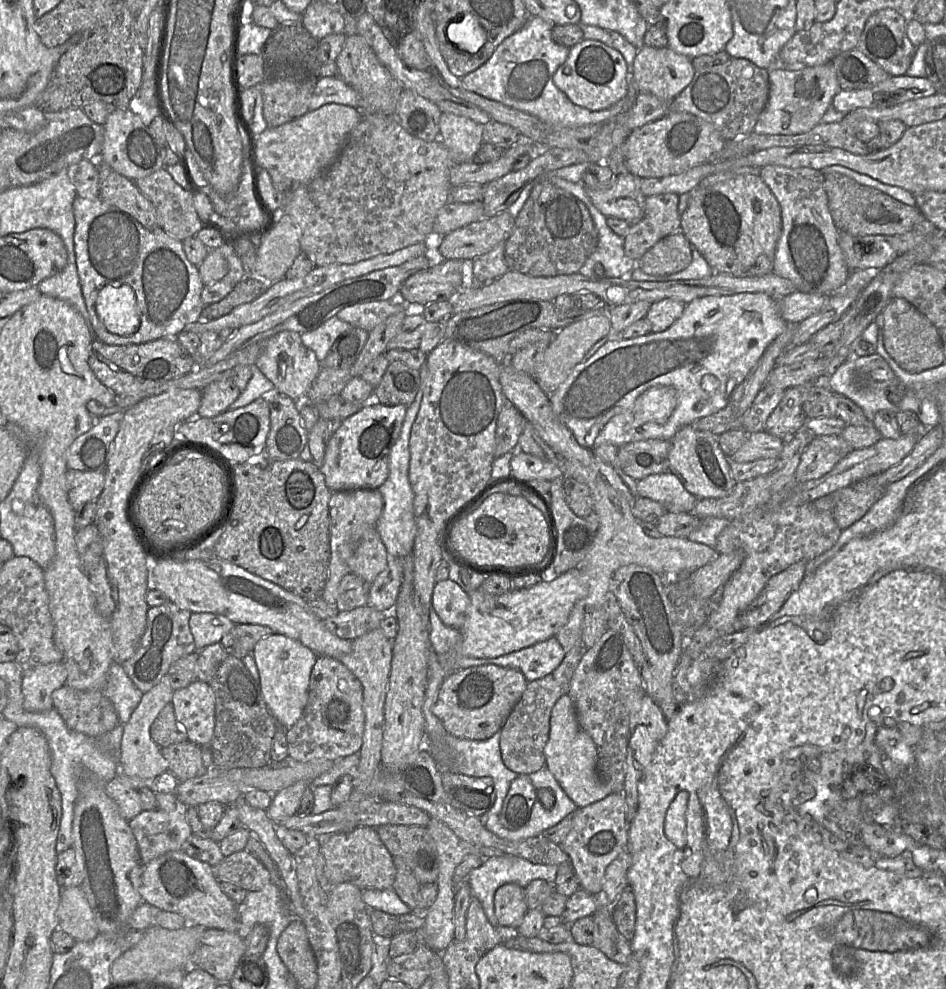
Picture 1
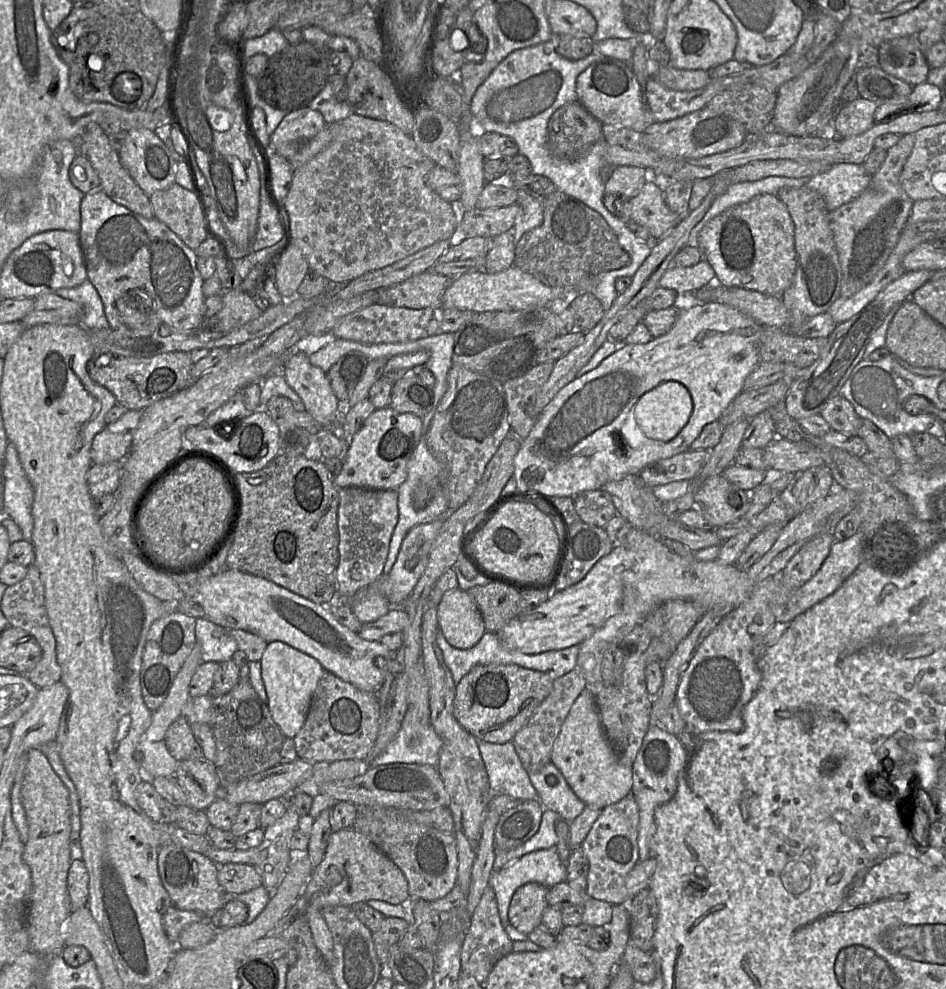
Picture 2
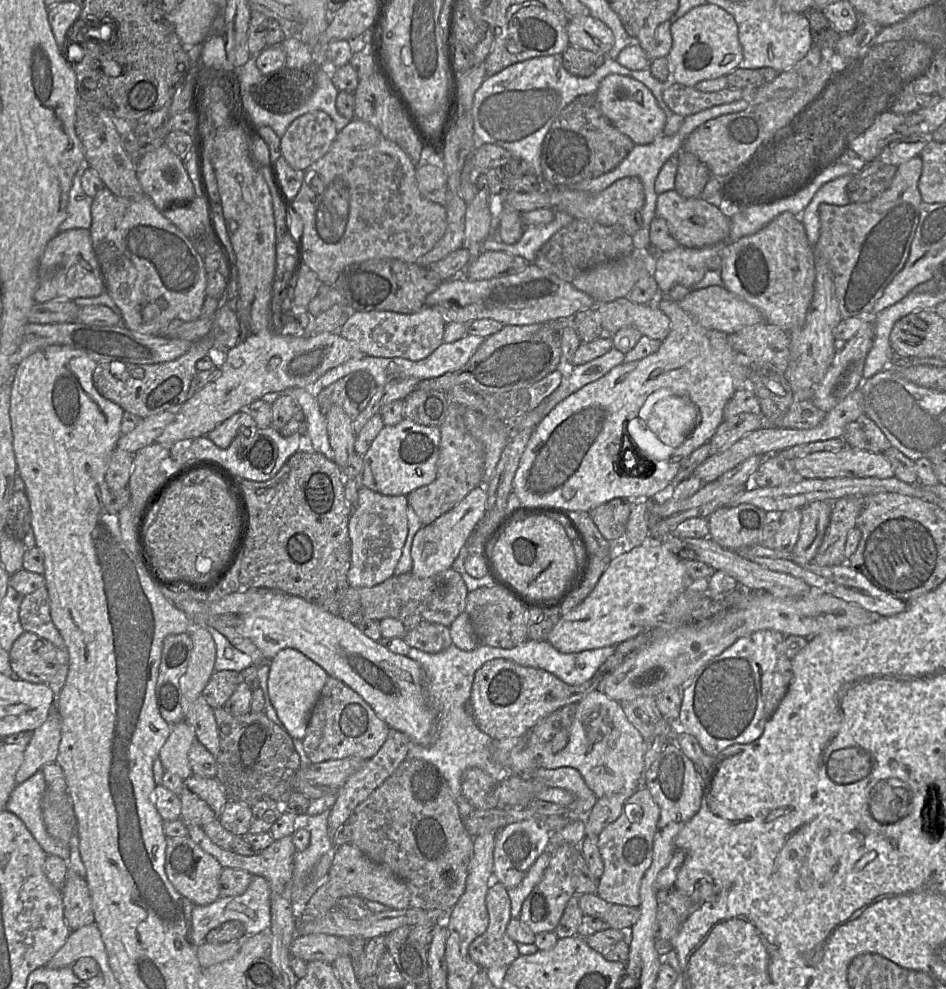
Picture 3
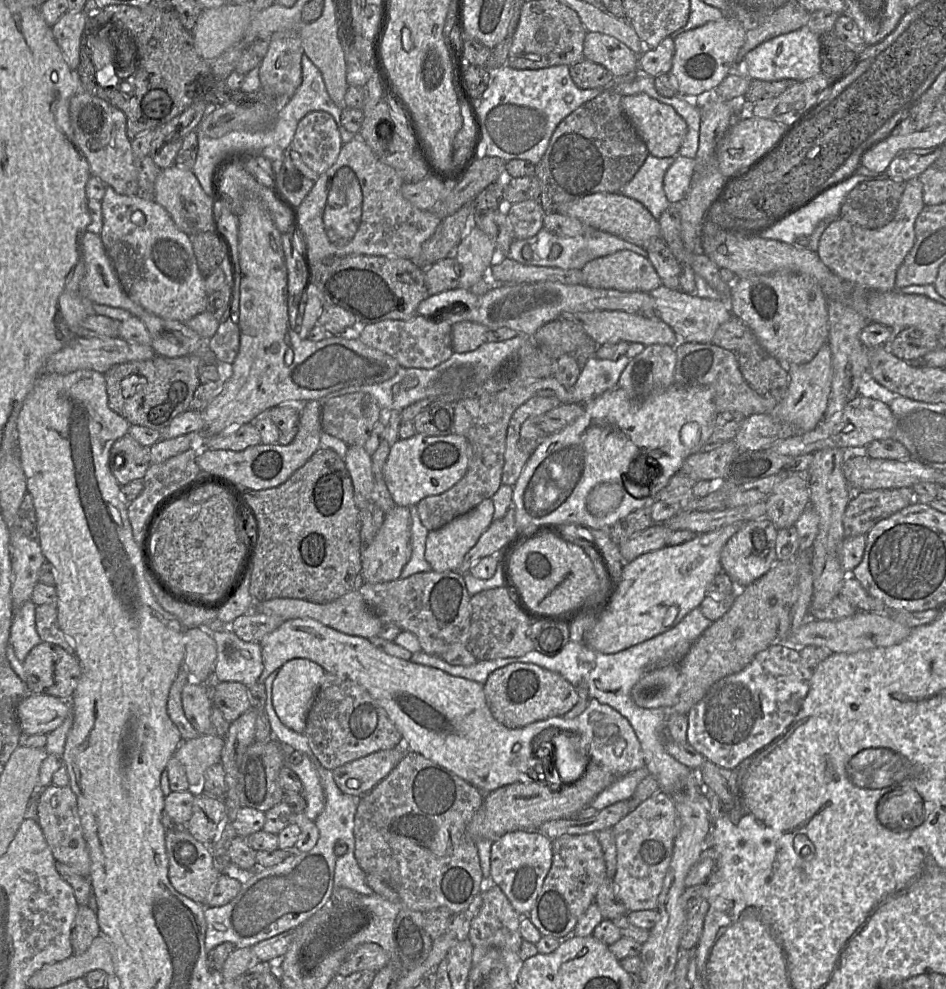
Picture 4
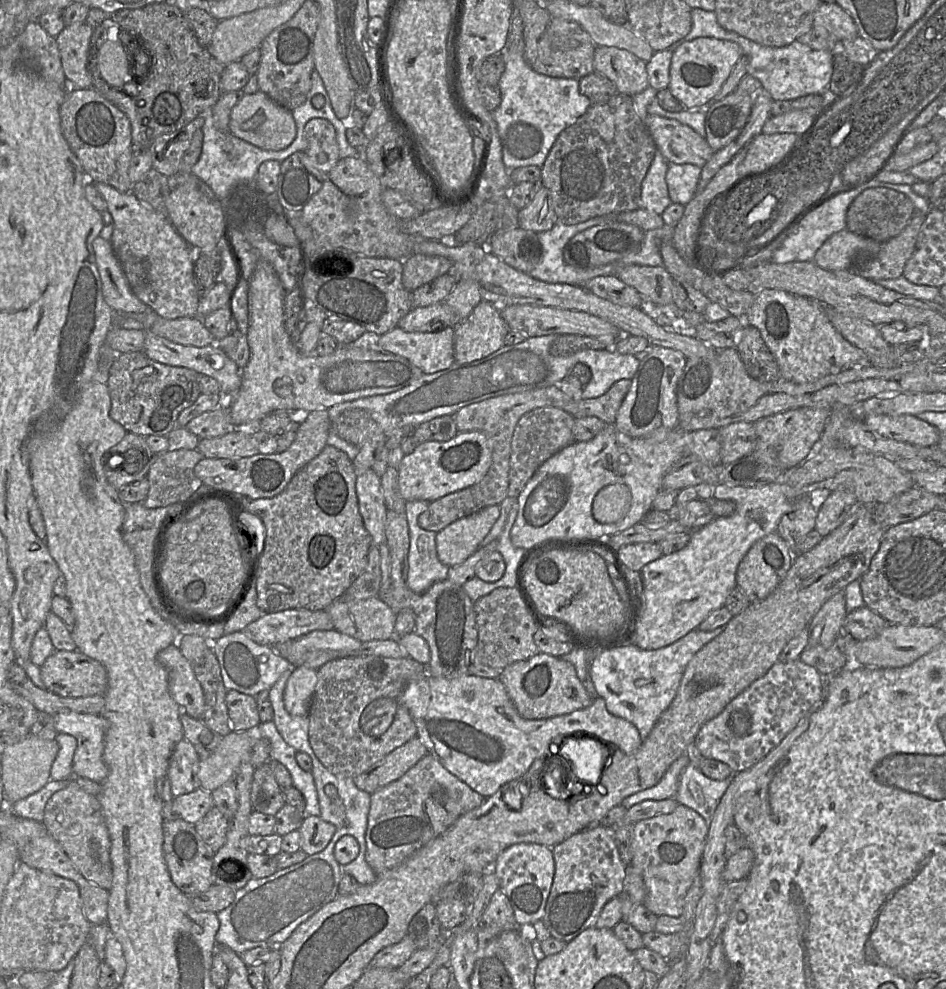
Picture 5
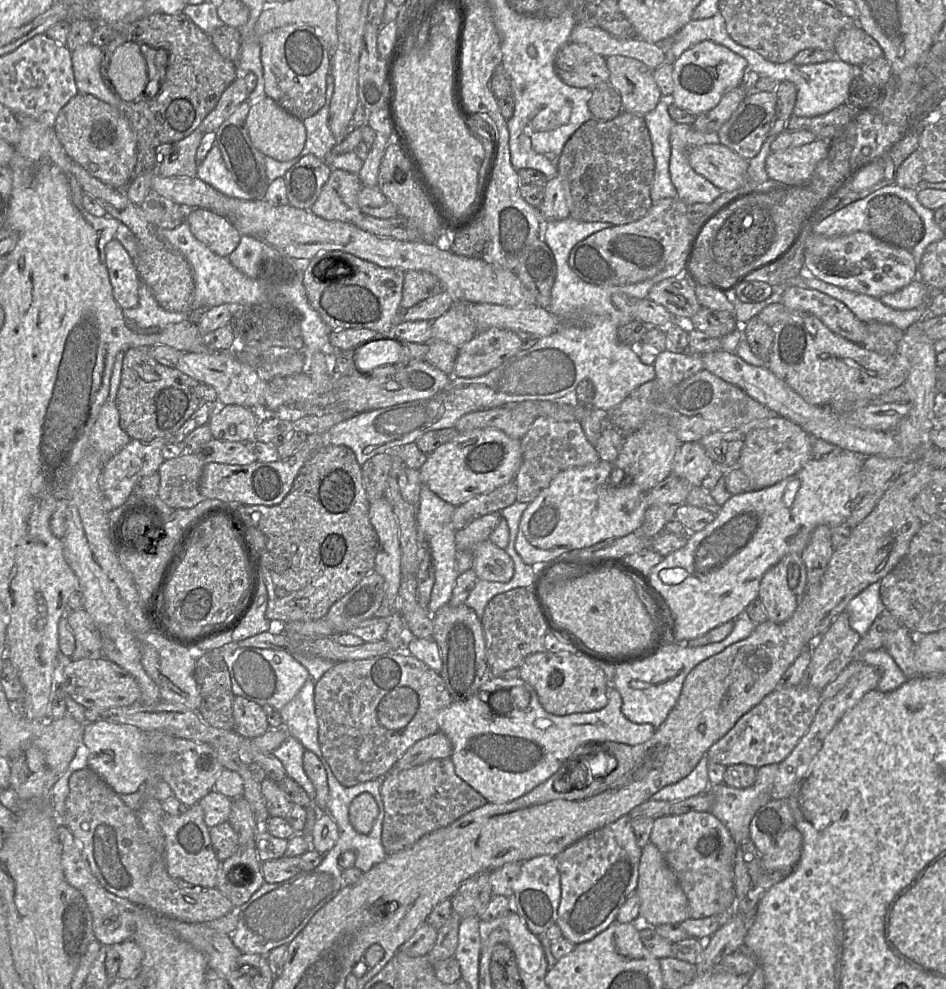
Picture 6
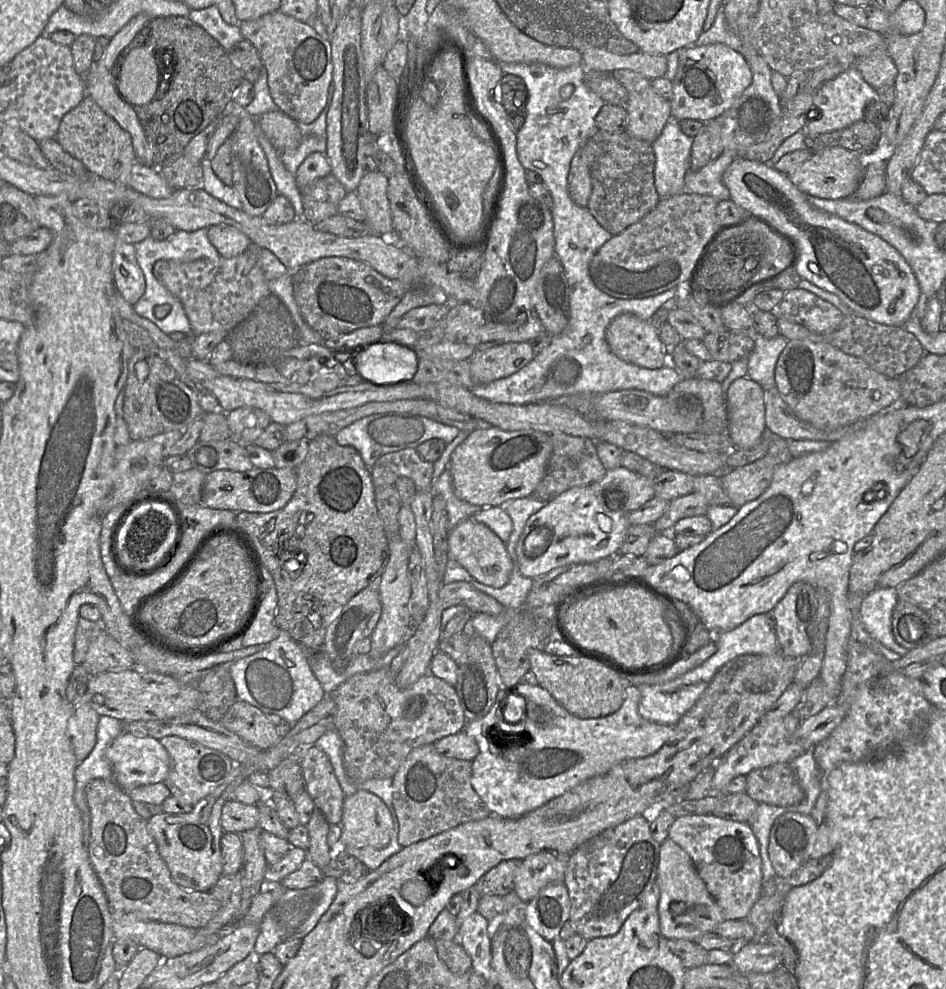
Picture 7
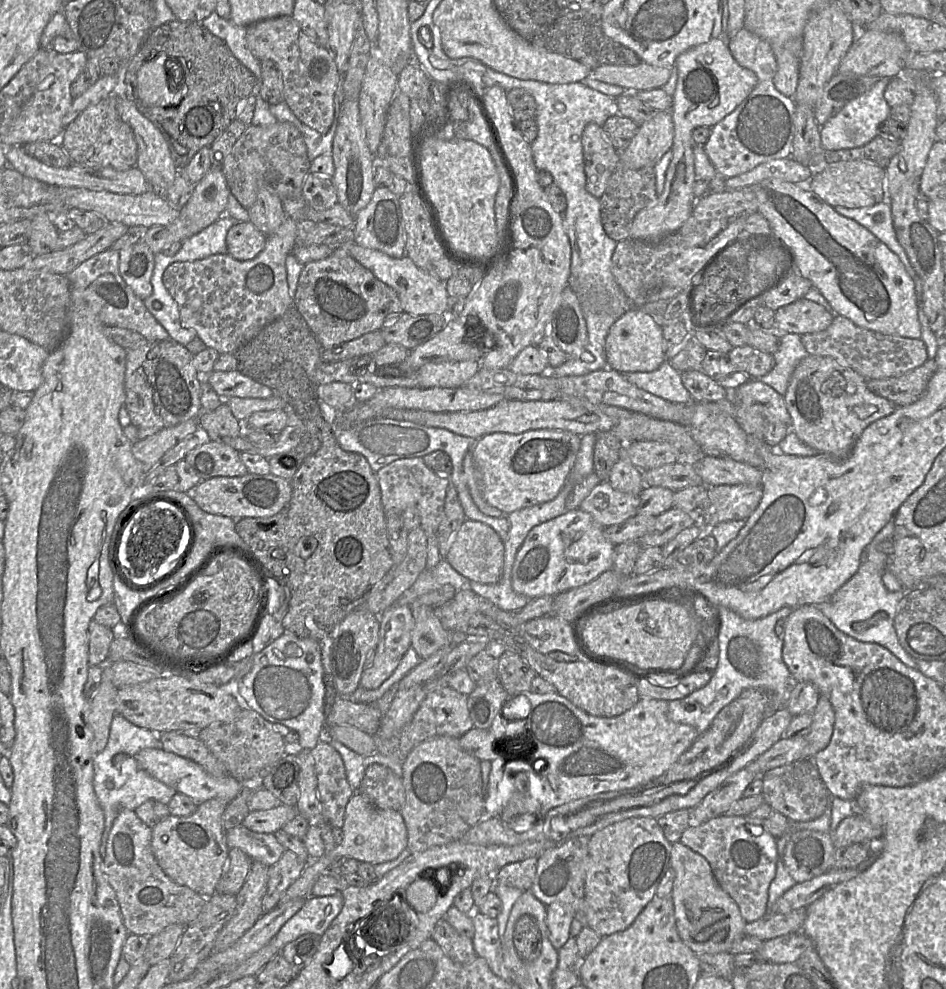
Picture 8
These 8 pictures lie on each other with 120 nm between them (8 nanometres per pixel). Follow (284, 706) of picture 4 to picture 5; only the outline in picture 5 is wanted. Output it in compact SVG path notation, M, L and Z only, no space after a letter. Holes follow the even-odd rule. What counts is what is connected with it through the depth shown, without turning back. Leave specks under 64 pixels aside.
M297 666L291 670L283 694L285 709L291 715L309 715L317 681L315 669Z

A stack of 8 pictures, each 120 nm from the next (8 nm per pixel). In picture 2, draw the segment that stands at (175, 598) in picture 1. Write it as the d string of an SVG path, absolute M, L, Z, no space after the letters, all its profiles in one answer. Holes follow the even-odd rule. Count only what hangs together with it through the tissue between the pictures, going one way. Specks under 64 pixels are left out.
M228 568L202 581L195 599L192 600L202 606L205 613L203 618L225 629L241 629L253 633L267 643L286 643L316 659L324 670L365 692L375 694L388 676L395 676L401 672L401 664L396 660L395 653L379 641L362 639L357 633L341 625L326 605L316 604L264 578Z

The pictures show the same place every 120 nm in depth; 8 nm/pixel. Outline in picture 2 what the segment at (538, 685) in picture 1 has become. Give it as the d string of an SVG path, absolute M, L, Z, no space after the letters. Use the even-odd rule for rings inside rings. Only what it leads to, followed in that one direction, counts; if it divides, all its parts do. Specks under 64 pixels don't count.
M579 667L554 679L551 693L540 704L523 728L517 732L512 743L523 768L528 772L540 770L547 763L551 762L550 757L554 742L572 705L585 689L586 680Z

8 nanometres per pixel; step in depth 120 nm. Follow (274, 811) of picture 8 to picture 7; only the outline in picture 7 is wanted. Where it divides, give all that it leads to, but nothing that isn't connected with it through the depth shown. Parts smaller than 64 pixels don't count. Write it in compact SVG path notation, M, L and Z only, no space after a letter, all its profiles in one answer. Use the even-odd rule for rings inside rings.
M229 800L222 808L221 826L225 832L242 833L257 828L258 821L259 813L256 805Z

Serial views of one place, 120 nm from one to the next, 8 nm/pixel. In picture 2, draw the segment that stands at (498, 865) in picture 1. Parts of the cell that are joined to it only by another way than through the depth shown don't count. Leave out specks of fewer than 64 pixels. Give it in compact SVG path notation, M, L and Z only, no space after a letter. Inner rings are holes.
M556 848L534 851L523 855L509 865L494 870L489 886L495 892L498 911L503 927L509 924L508 909L514 892L527 883L551 887L566 881L566 865Z

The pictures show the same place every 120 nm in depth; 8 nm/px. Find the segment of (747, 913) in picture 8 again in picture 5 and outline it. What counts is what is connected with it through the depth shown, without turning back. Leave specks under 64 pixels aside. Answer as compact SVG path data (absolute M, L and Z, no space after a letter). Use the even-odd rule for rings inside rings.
M683 805L670 814L654 816L633 824L630 866L641 874L646 896L643 906L657 916L681 917L688 891L699 880L709 823Z

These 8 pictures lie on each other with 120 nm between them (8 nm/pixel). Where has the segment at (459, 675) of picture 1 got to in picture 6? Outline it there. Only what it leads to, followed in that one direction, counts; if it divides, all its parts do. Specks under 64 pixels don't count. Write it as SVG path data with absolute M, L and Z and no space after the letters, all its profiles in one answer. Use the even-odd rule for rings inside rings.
M538 652L527 656L518 667L519 678L537 694L539 702L550 714L565 716L601 710L608 703L610 683L605 671L589 659L578 654L557 655Z

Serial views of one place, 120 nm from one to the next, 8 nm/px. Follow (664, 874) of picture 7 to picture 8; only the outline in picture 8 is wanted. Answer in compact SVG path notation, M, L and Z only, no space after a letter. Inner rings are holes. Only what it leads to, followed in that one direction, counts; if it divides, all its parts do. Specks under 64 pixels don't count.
M681 841L671 848L670 869L675 873L671 897L675 923L682 941L696 954L731 952L733 945L746 936L746 921L738 905L720 887L708 861Z

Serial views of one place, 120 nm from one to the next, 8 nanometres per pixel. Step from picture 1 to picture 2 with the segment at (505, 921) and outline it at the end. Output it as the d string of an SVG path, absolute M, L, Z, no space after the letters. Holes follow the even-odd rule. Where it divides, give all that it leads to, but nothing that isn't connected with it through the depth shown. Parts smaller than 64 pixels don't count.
M527 883L520 886L513 894L509 909L509 923L518 931L530 934L542 920L545 909L547 887L537 883Z

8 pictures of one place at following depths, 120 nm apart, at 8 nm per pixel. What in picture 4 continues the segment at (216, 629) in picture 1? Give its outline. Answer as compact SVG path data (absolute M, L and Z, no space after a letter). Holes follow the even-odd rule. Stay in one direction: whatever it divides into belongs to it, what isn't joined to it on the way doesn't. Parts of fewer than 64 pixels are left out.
M206 626L199 628L216 643L214 682L240 682L246 687L258 682L263 672L259 643L245 642L232 630L216 632Z

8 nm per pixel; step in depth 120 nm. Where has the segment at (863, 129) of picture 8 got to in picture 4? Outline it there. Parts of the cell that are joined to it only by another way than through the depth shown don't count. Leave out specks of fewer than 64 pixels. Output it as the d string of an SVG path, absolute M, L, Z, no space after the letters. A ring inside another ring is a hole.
M804 26L764 41L749 51L742 62L742 73L751 79L804 81L821 71L819 36Z

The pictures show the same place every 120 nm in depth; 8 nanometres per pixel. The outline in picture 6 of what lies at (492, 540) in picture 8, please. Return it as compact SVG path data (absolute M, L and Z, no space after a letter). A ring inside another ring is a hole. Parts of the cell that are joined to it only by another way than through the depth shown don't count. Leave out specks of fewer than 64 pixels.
M489 539L473 549L473 565L477 578L488 582L509 582L514 575L514 563L504 549Z

